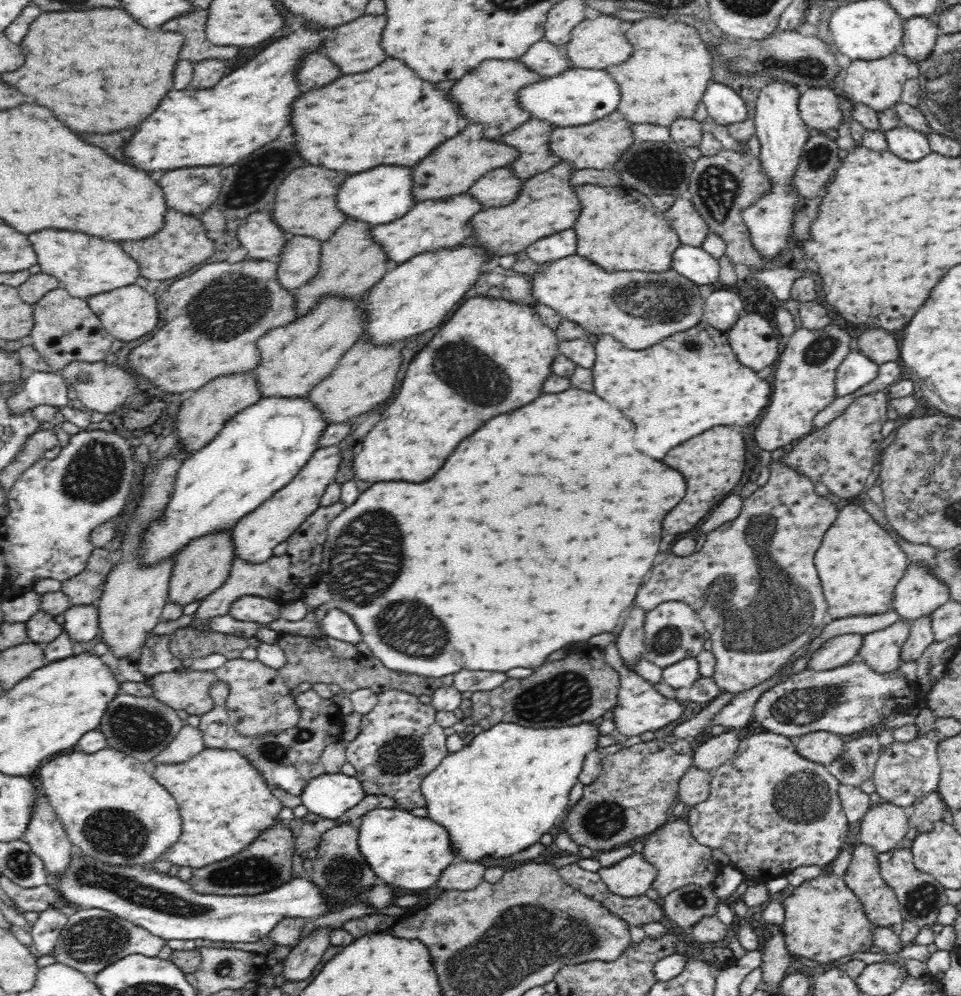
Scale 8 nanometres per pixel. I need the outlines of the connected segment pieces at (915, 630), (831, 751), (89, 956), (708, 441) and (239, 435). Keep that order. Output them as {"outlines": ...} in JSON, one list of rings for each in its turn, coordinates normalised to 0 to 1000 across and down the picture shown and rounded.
{"outlines":[[[[968,618],[954,620],[947,626],[948,633],[946,634],[946,639],[943,641],[939,653],[937,653],[937,663],[938,665],[944,665],[944,667],[955,665],[961,653],[973,644],[968,631]]],[[[847,734],[823,742],[830,758],[860,768],[874,759],[878,751],[878,741],[865,735]]],[[[82,912],[70,921],[62,943],[58,946],[56,955],[51,959],[60,967],[97,981],[135,958],[164,961],[172,948],[174,946],[171,943],[160,940],[135,925],[118,920],[116,916],[103,912]]],[[[745,428],[737,434],[718,440],[714,446],[697,452],[691,464],[714,478],[716,492],[714,500],[697,514],[691,522],[691,532],[695,536],[721,535],[732,522],[746,509],[754,499],[767,489],[776,472],[776,458],[774,458],[774,440],[772,436],[764,434],[764,430]]],[[[277,398],[248,414],[219,446],[201,454],[187,469],[181,496],[173,510],[173,522],[158,526],[151,534],[147,562],[153,566],[162,566],[181,554],[188,553],[202,540],[214,538],[216,534],[241,531],[254,518],[260,517],[260,514],[312,476],[312,472],[332,451],[332,443],[342,427],[338,416],[319,398]]]]}

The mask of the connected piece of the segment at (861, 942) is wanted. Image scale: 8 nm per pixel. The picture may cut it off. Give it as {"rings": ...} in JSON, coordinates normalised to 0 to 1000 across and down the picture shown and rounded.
{"rings":[[[862,874],[831,888],[816,902],[815,909],[818,949],[827,962],[866,967],[892,956],[903,957],[908,950],[911,929],[901,921],[895,903],[882,892],[876,880],[868,876]]]}

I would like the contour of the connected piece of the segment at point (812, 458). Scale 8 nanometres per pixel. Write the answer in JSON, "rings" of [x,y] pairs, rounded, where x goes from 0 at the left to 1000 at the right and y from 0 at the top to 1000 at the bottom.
{"rings":[[[922,393],[909,394],[890,400],[886,407],[874,417],[860,428],[848,430],[845,435],[838,437],[828,444],[828,448],[821,456],[816,456],[810,464],[815,468],[824,470],[836,480],[841,480],[846,487],[855,485],[866,498],[876,500],[879,505],[884,500],[898,499],[899,488],[903,479],[908,474],[908,467],[913,452],[918,443],[918,428],[925,422],[923,412],[925,411],[925,396]]]}

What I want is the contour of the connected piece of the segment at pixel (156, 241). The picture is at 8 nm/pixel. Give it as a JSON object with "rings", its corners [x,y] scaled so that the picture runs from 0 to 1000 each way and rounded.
{"rings":[[[175,209],[172,219],[173,227],[164,235],[152,241],[127,243],[127,249],[145,265],[147,277],[154,281],[175,281],[196,274],[198,269],[208,267],[225,251],[224,243],[216,239],[216,231],[206,218]]]}

